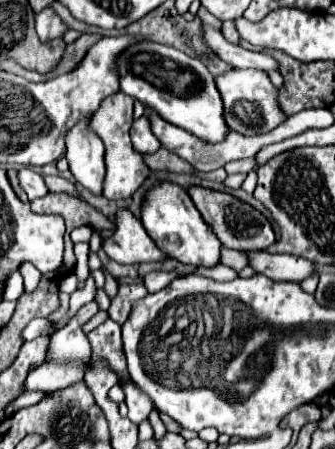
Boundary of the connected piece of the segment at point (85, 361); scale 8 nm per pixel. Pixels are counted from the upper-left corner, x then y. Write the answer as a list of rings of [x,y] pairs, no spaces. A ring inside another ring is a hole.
[[[85,304],[77,316],[74,316],[69,324],[59,330],[57,334],[51,336],[49,340],[49,348],[47,348],[47,358],[45,362],[27,376],[25,384],[23,384],[23,390],[31,392],[31,390],[43,390],[43,392],[49,392],[49,390],[57,390],[57,388],[63,388],[63,386],[69,386],[73,382],[79,382],[85,374],[85,368],[89,366],[91,362],[91,344],[87,335],[82,331],[82,326],[89,321],[99,310],[98,304]]]

